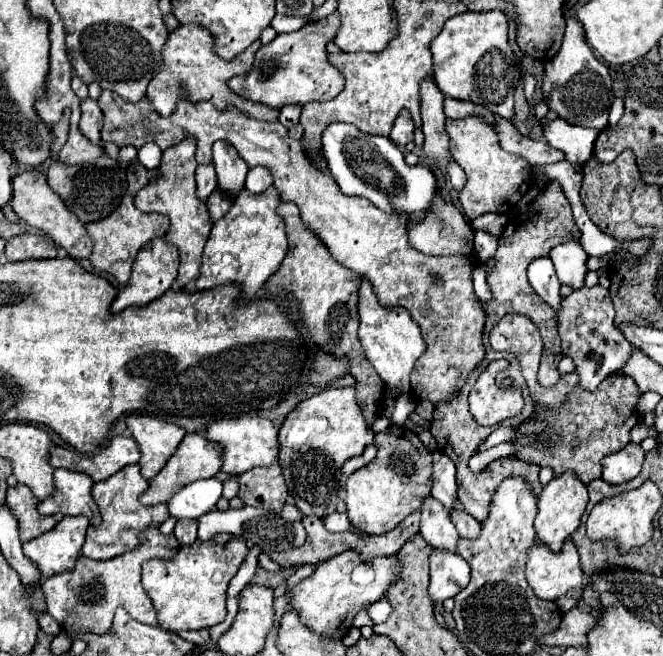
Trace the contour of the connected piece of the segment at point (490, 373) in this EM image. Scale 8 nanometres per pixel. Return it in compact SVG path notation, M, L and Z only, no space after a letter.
M507 360L491 362L481 372L475 386L471 388L469 408L471 408L475 422L479 422L481 426L499 424L505 418L517 416L519 410L523 408L523 398L521 398L519 388L515 388L515 386L499 388L495 384L495 374L505 368L509 368Z

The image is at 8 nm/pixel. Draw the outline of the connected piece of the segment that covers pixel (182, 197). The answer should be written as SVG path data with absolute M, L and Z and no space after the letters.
M187 138L177 146L171 146L163 152L163 160L161 160L161 178L151 180L137 196L135 196L135 206L141 212L159 212L169 216L171 226L169 232L165 234L165 238L175 244L179 248L179 256L181 256L181 264L179 264L179 276L177 282L181 286L187 286L187 282L195 280L199 276L201 270L201 256L203 256L203 248L205 242L209 238L213 220L209 216L207 204L203 200L197 198L197 190L195 190L195 140Z

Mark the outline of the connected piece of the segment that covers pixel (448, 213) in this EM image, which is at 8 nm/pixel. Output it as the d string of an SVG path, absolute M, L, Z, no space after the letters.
M437 192L435 200L431 200L431 208L425 212L425 216L419 222L407 224L409 242L419 252L431 254L431 256L451 256L451 254L469 254L473 250L473 228L467 224L465 216L445 202L445 198Z

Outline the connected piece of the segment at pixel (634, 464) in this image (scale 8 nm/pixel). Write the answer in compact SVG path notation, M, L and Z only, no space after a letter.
M627 444L623 450L619 450L611 456L605 456L603 464L601 464L603 466L603 480L607 484L615 484L615 486L633 480L641 472L645 454L641 446Z

